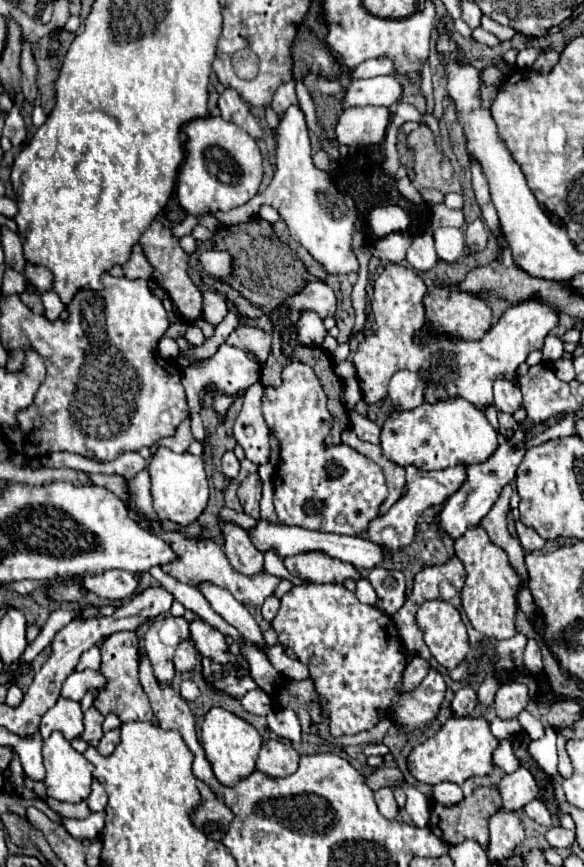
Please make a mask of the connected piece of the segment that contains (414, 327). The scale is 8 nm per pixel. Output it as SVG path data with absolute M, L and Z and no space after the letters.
M388 265L378 279L374 281L374 293L372 293L372 315L376 321L376 333L374 335L366 335L362 339L362 343L358 345L358 351L354 353L354 367L356 367L356 377L360 381L360 389L362 389L362 397L368 405L380 401L386 391L388 391L388 381L390 377L400 371L400 369L410 369L420 373L420 377L426 381L426 395L424 401L434 403L438 399L446 399L446 397L464 397L466 401L474 403L476 407L486 407L492 403L492 383L496 379L508 379L512 381L516 375L516 367L520 363L526 361L530 351L542 349L546 335L558 325L558 315L560 311L554 305L548 305L548 301L540 301L540 297L530 297L528 301L520 301L516 305L510 305L502 317L498 319L498 323L478 341L450 341L446 337L438 337L434 341L430 341L426 347L418 347L414 341L414 335L418 333L418 329L424 325L424 307L422 307L422 297L426 295L426 285L420 279L420 275L404 265Z

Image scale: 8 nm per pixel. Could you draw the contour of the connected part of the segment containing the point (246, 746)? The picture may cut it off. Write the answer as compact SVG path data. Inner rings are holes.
M212 707L200 727L200 743L206 751L206 759L212 765L212 771L216 775L216 779L226 785L226 787L234 787L240 779L248 777L254 771L260 747L262 747L262 737L258 735L258 731L246 723L244 719L236 717L234 713L222 709L222 707Z

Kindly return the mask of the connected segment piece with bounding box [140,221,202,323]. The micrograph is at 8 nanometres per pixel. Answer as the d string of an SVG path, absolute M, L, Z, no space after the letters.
M152 221L152 225L146 229L146 233L140 237L140 245L144 249L144 255L154 267L154 279L166 289L170 299L176 303L176 309L182 317L182 321L192 323L196 317L202 315L202 295L190 281L186 269L188 269L188 255L180 249L180 243L172 237L172 231L166 229L160 221Z

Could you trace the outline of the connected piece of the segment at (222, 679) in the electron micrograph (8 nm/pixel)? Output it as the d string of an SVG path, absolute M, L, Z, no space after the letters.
M202 659L202 677L208 685L232 695L234 699L242 699L250 689L256 689L254 679L250 679L250 677L236 679L236 667L234 665L224 667L224 665L218 665L210 659Z

